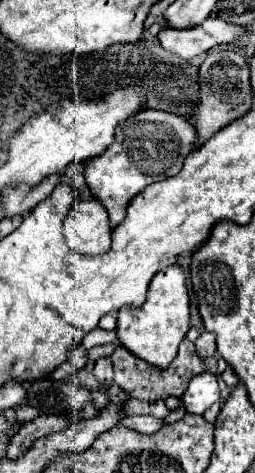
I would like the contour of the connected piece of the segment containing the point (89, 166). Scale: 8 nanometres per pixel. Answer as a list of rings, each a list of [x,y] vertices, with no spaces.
[[[142,109],[118,123],[114,143],[100,157],[92,157],[83,163],[85,181],[92,195],[106,207],[112,227],[124,219],[126,205],[136,193],[182,169],[184,159],[192,151],[192,143],[196,143],[196,129],[192,129],[192,123],[166,111]]]

